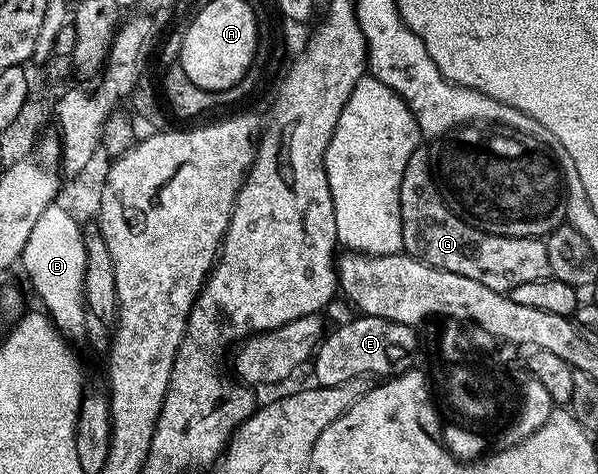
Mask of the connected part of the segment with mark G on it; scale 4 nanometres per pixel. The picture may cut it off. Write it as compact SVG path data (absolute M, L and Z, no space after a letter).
M419 147L414 154L408 159L408 167L404 167L404 179L400 179L400 219L402 220L402 248L409 256L414 257L417 261L423 261L426 265L431 265L444 271L452 271L456 275L464 275L464 279L476 279L476 283L484 283L484 287L492 287L492 291L497 293L509 294L511 289L520 287L520 283L536 283L536 279L544 279L550 276L550 264L548 263L548 251L546 242L541 237L505 237L495 233L485 233L477 224L471 223L465 216L459 215L448 204L442 195L441 189L434 176L432 168L432 157L429 152L425 153L425 148Z

